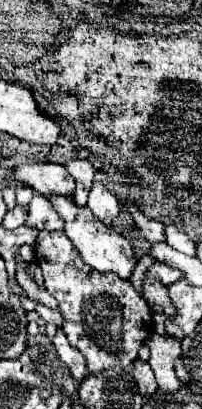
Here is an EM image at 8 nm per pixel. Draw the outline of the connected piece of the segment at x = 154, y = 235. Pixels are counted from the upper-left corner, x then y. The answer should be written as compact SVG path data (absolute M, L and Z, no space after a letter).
M128 198L126 204L128 204L128 210L130 210L130 214L132 214L136 226L140 228L142 236L144 236L148 242L152 242L152 244L164 242L164 230L162 230L162 224L156 222L156 220L152 220L152 218L146 218L146 216L136 208L136 204L134 204L130 198Z

